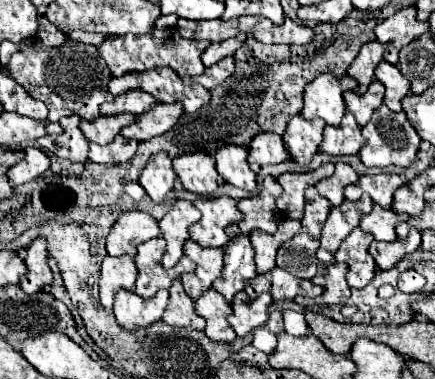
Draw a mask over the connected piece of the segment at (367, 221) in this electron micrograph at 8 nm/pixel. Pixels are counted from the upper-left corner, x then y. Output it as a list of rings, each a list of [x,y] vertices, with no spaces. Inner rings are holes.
[[[378,204],[372,206],[372,212],[360,218],[360,228],[364,232],[370,232],[380,242],[392,242],[396,240],[394,226],[404,220],[402,214],[394,212],[392,208],[382,208]]]

